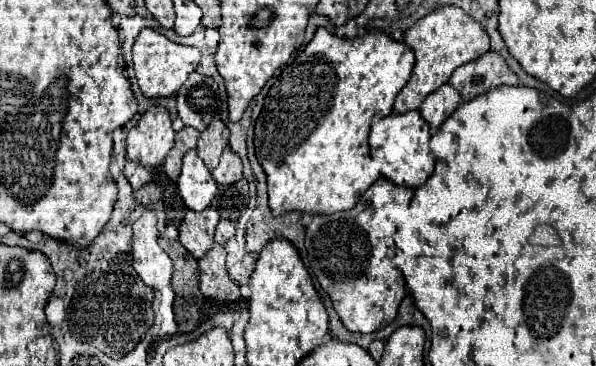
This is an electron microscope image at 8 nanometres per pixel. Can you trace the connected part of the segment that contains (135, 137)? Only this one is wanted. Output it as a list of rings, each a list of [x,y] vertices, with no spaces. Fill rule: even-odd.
[[[152,106],[142,114],[138,126],[128,132],[126,158],[146,168],[158,166],[170,152],[172,142],[174,130],[168,110],[162,106]]]

